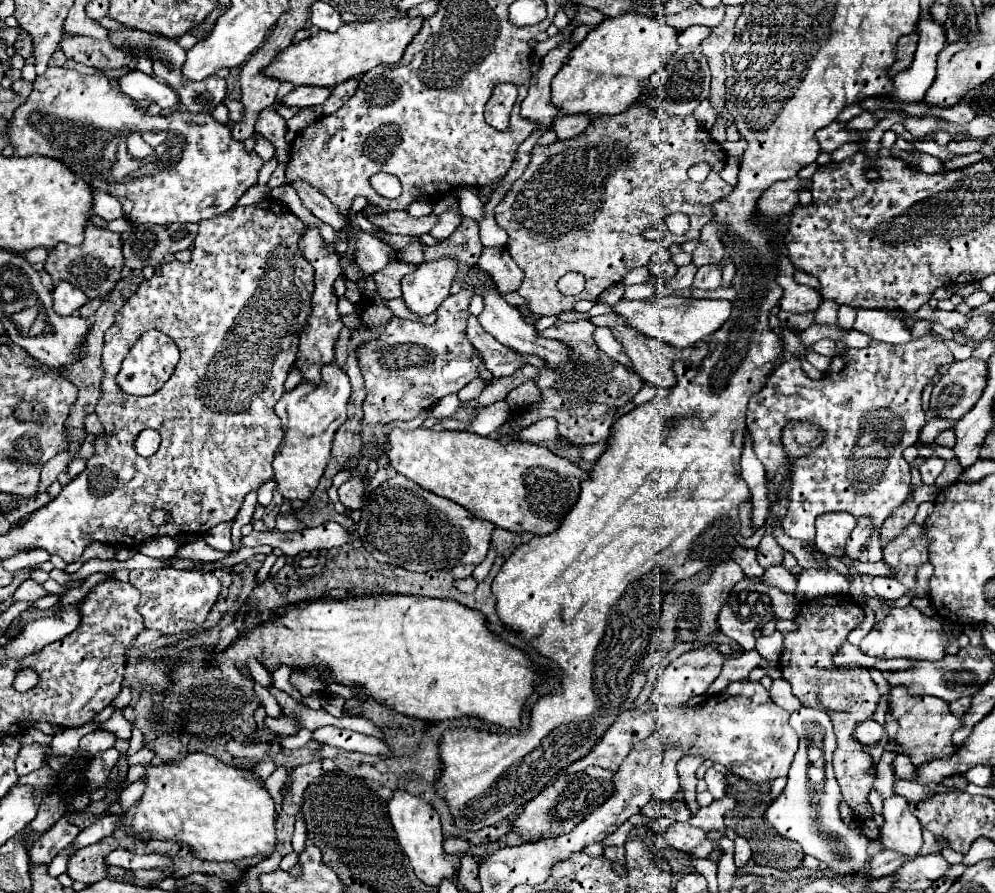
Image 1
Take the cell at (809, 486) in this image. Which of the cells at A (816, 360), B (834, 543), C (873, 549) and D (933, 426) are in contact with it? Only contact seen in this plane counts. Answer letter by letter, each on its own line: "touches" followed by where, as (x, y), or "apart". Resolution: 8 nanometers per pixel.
A: touches (829, 366)
B: touches (831, 512)
C: touches (870, 522)
D: touches (921, 430)

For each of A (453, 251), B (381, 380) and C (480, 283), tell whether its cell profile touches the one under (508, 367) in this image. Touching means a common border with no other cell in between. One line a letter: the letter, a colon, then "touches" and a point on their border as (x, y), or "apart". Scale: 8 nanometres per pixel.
A: apart
B: touches (467, 336)
C: touches (495, 338)

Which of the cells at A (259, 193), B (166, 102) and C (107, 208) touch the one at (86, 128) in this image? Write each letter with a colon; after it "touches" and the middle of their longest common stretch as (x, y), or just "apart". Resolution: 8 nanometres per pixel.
A: touches (244, 193)
B: touches (127, 95)
C: touches (105, 192)

